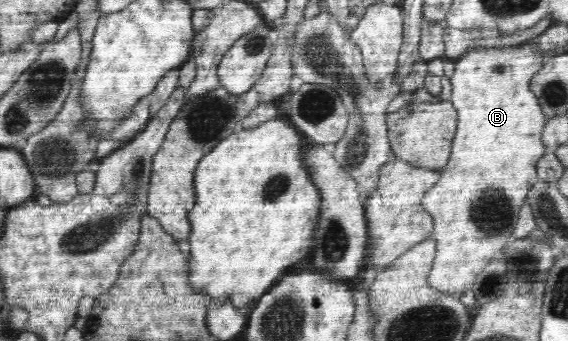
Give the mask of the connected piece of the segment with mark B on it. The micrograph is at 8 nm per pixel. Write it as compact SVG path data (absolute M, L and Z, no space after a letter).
M536 39L514 46L472 48L455 60L449 100L457 110L457 130L452 153L441 178L421 199L426 211L434 215L434 235L438 235L438 251L429 273L430 287L455 295L471 289L478 274L499 255L517 226L517 219L532 187L540 181L537 163L548 152L543 143L545 114L536 95L530 90L530 80L546 61L546 53L538 50Z

